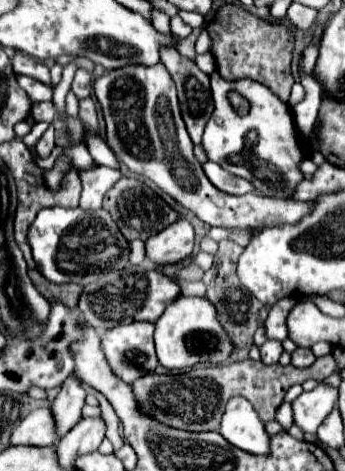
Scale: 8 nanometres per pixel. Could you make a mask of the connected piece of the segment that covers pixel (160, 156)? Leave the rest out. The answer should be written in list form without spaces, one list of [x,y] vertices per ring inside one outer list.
[[[161,63],[153,67],[127,65],[107,71],[95,81],[95,97],[105,119],[105,141],[117,161],[129,171],[155,181],[165,193],[175,197],[205,223],[229,229],[239,227],[261,231],[281,223],[295,223],[311,211],[311,201],[281,201],[257,193],[235,197],[215,189],[193,155],[193,141],[181,119],[173,79]]]

